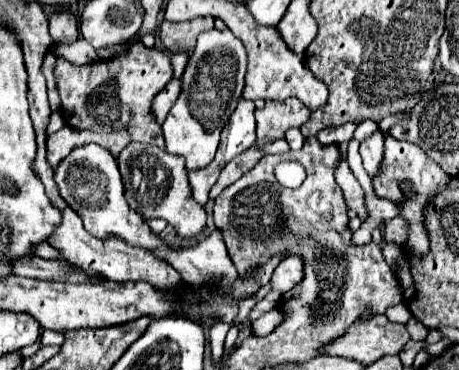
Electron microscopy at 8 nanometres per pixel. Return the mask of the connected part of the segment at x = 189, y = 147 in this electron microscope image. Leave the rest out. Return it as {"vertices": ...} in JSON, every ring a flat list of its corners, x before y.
{"vertices":[[229,28,207,30,197,38,197,46,187,60,181,76,181,94,171,106,163,122,163,138,169,154,179,154,187,162,187,170,207,166,219,146,219,134,237,108,245,86,247,54,243,42]]}

